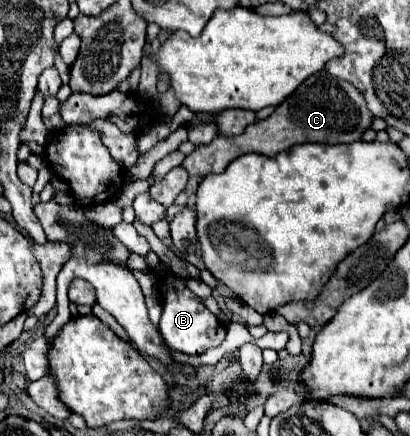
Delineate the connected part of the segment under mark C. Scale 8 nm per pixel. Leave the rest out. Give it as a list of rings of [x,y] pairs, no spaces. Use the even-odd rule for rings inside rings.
[[[323,69],[307,77],[295,89],[295,93],[275,109],[273,115],[249,125],[241,135],[217,135],[211,143],[197,145],[195,151],[185,157],[183,167],[189,171],[189,175],[203,177],[211,171],[221,173],[233,159],[243,153],[261,153],[267,157],[275,157],[279,151],[285,151],[297,143],[353,143],[363,137],[365,129],[371,129],[373,119],[375,117],[367,109],[363,95],[351,83],[333,77]]]

